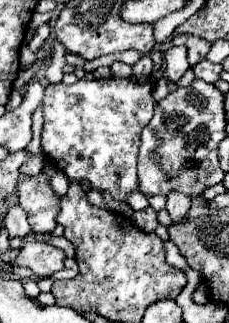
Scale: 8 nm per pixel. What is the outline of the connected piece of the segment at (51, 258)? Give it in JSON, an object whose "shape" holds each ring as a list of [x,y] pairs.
{"shape":[[[28,241],[16,257],[18,267],[28,267],[36,277],[50,277],[56,271],[64,269],[64,251],[42,243],[42,241]]]}

